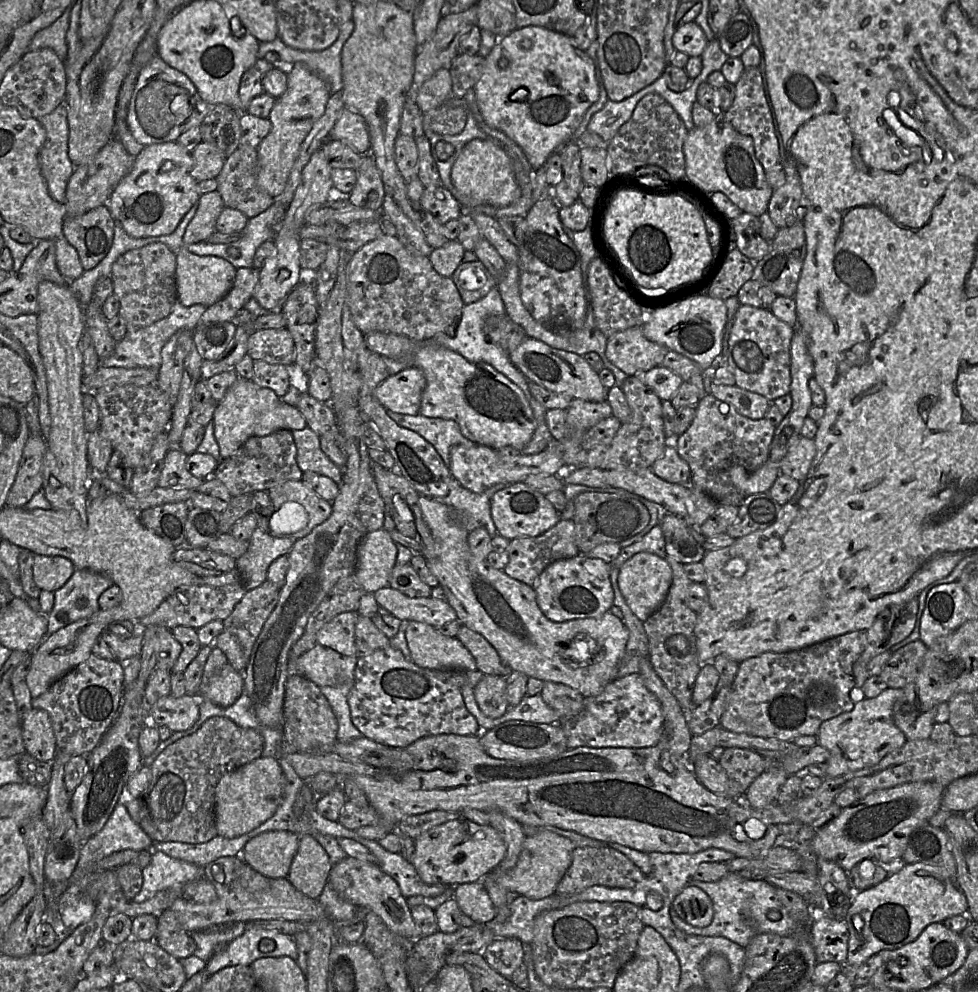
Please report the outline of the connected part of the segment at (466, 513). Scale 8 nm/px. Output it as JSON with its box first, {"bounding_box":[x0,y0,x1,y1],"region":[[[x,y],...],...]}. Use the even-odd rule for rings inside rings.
{"bounding_box":[442,478,506,537],"region":[[[454,478],[451,489],[442,502],[458,512],[458,523],[467,531],[484,527],[494,537],[499,534],[491,516],[491,498],[495,492],[505,486],[506,484],[496,484],[482,493],[475,493],[464,488]]]}

